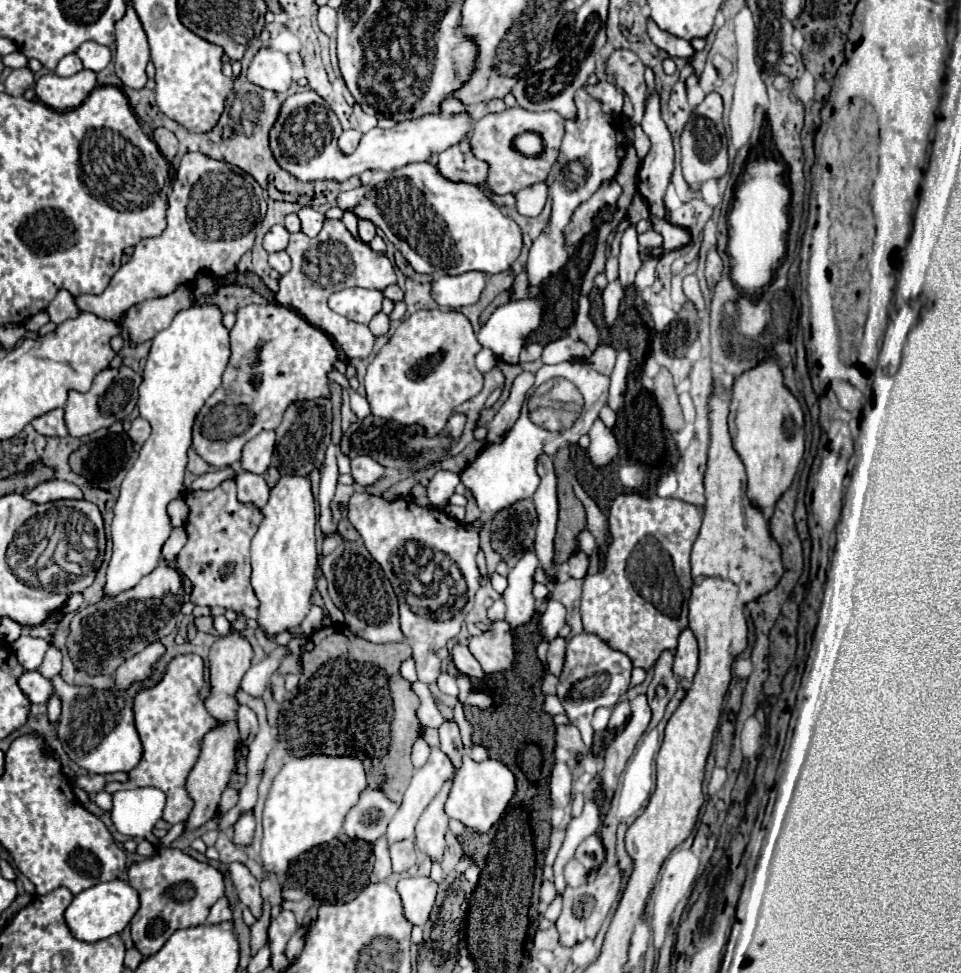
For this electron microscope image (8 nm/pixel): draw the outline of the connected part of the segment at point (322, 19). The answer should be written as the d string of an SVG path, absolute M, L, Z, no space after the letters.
M322 6L318 12L318 26L326 36L332 36L336 32L336 10L330 6Z

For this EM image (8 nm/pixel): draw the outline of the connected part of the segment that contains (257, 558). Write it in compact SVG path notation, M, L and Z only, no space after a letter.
M282 476L276 486L270 490L268 504L262 508L264 520L258 532L252 538L252 586L260 600L260 618L258 622L266 630L268 636L276 632L284 632L288 628L298 628L300 622L306 618L312 602L310 594L316 586L316 566L318 566L318 552L316 552L316 500L310 488L308 476Z

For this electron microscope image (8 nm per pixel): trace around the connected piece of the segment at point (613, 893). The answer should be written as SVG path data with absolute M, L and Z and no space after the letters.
M622 870L616 872L608 872L598 876L594 882L586 882L582 886L566 886L564 890L564 904L562 904L562 912L556 920L556 928L560 932L560 942L564 946L574 946L576 942L582 942L586 938L592 938L598 934L610 906L614 904L614 900L618 898L620 892L620 884L622 884Z

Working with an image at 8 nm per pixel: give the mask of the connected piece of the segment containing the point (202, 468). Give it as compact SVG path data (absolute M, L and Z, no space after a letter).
M190 448L190 450L188 450L188 470L190 470L192 474L200 476L200 474L206 474L206 472L210 470L210 466Z

